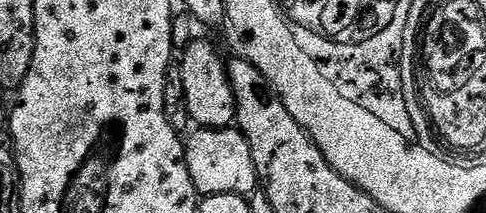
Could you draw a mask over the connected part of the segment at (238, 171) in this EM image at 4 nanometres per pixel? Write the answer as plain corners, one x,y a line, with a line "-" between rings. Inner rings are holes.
199,127
194,131
196,133
191,138
186,138
185,156
189,175
193,179
196,191
203,197
226,193
254,194
260,184
260,179
253,163
253,151
249,151
249,143
245,135
235,127
226,129

